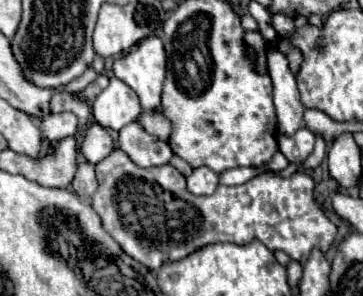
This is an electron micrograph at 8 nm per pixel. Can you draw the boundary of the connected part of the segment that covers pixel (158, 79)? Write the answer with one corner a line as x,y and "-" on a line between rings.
160,37
142,39
132,51
114,61
114,75
130,85
144,111
160,107
160,95
166,73
166,53

